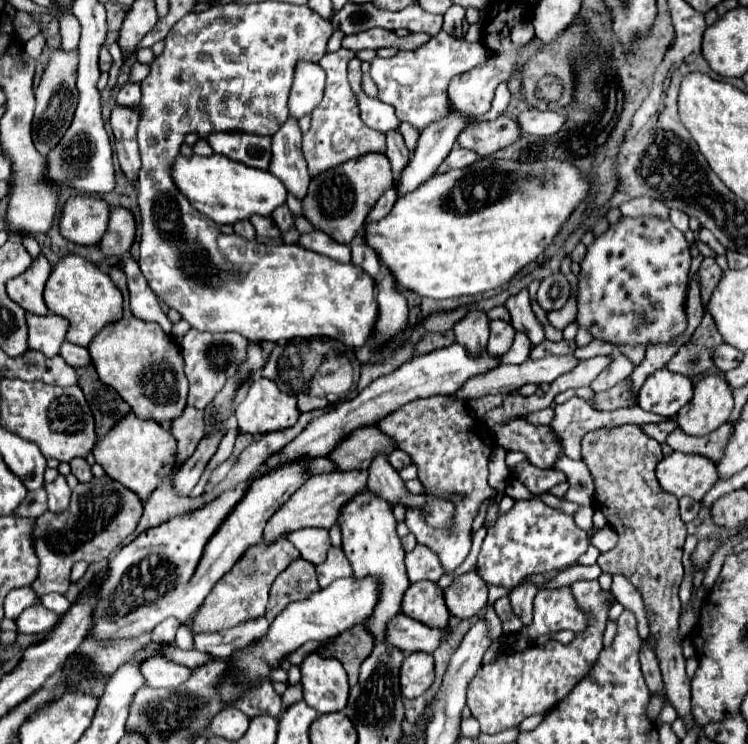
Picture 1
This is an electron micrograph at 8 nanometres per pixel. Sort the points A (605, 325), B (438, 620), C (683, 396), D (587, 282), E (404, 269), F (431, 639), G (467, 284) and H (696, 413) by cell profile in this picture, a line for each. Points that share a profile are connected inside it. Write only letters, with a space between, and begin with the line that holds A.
A D
B
C
E G
F
H

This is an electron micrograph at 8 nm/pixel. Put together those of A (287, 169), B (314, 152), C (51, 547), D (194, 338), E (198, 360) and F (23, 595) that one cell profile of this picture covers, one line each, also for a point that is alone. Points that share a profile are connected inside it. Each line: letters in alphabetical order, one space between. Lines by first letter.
A
B
C
D E
F

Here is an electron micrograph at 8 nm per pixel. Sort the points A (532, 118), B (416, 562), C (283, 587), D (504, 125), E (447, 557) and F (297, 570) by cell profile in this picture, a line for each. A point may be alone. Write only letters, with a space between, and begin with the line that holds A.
A
B
C F
D
E

